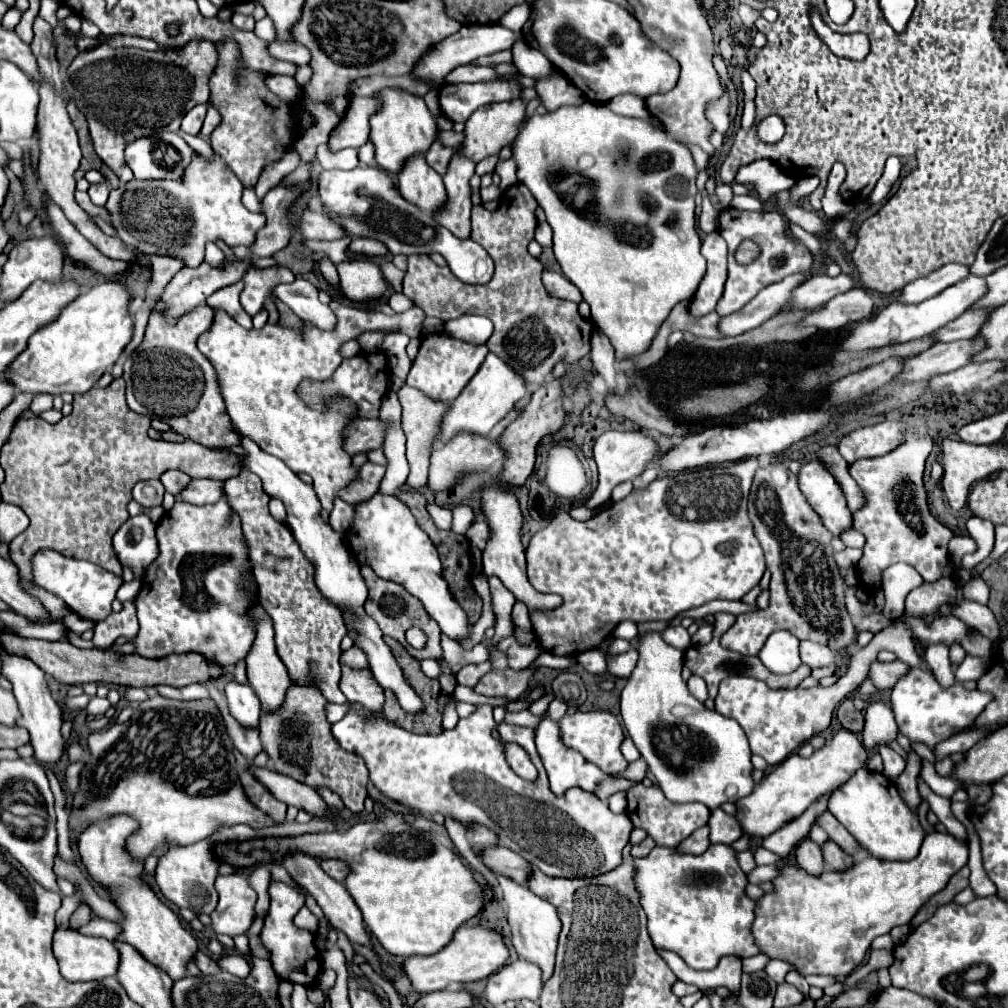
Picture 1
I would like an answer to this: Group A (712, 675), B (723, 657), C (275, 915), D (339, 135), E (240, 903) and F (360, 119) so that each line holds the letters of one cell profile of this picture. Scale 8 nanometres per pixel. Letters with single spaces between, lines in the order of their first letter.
A B
C
D F
E

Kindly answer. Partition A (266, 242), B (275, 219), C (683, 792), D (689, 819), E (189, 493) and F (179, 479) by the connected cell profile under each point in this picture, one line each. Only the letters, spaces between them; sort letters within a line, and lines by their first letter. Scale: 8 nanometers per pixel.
A B
C
D
E
F

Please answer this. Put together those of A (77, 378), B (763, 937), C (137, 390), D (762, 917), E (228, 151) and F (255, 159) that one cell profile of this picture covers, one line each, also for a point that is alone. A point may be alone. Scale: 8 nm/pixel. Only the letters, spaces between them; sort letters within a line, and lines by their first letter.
A
B D
C
E F

